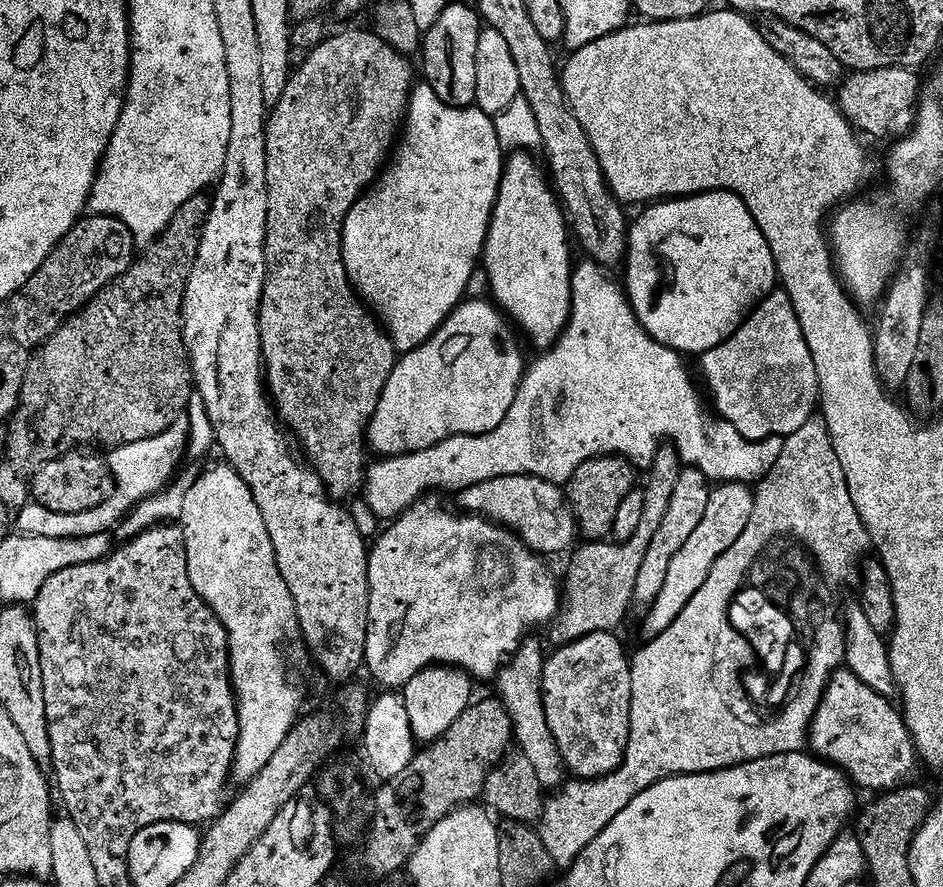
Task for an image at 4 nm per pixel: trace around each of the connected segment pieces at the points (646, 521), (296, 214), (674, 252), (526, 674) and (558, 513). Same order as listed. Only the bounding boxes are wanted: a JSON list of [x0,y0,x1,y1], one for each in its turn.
[[551,446,682,645],[260,32,414,502],[624,192,778,356],[496,639,566,790],[458,476,578,557]]

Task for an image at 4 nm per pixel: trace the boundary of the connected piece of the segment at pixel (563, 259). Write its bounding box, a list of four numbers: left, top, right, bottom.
[482,150,574,350]

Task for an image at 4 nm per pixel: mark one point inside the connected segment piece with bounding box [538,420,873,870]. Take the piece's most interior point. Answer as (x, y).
(662, 694)

